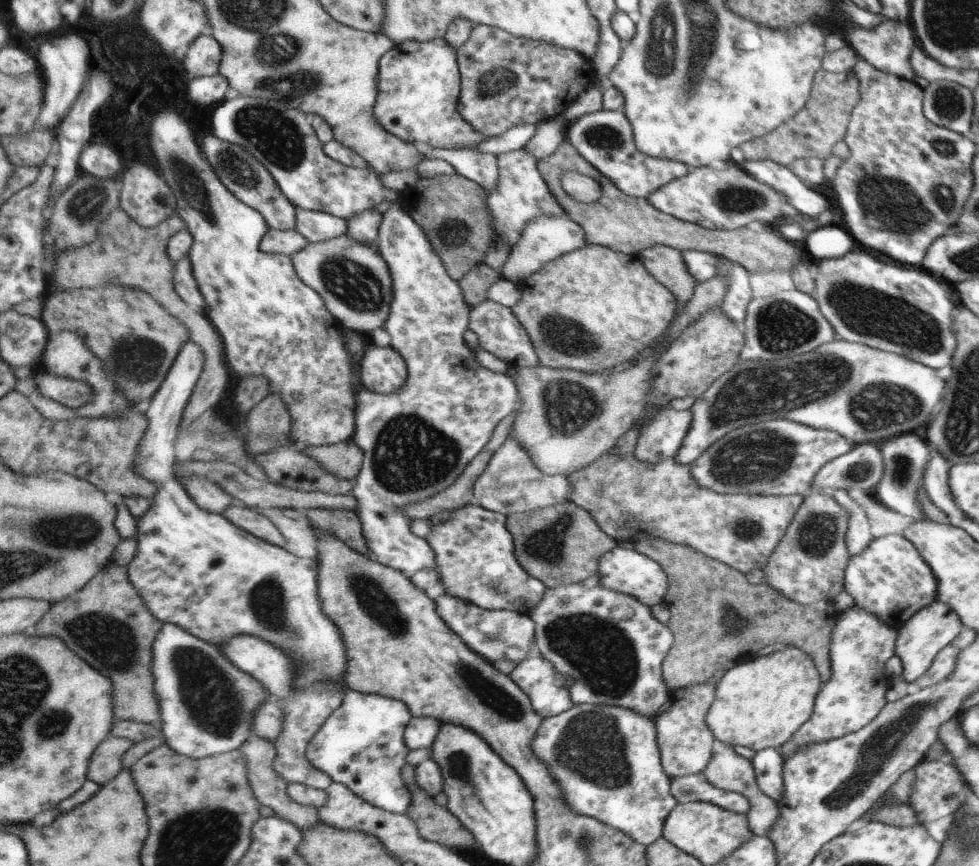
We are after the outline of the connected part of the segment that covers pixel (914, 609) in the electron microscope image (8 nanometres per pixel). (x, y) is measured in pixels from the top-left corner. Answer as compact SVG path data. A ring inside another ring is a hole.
M889 535L874 539L865 551L850 558L845 574L845 590L852 596L856 606L860 604L862 608L877 613L882 620L886 620L886 624L901 628L922 608L937 601L937 578L912 541L903 536Z

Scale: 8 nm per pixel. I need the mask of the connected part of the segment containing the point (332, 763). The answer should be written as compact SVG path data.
M349 689L345 703L334 712L325 727L310 744L309 760L317 768L333 777L333 780L350 788L362 801L390 813L402 814L412 806L412 794L405 785L401 773L406 764L406 754L410 750L408 742L404 742L404 728L412 722L412 714L405 702L380 694L362 694Z

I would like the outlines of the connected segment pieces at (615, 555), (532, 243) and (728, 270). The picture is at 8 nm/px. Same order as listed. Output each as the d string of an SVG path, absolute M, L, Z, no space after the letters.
M617 545L616 548L610 550L600 560L597 573L600 576L602 588L629 593L630 596L636 596L638 600L644 602L644 604L648 604L650 607L657 607L664 600L666 592L668 592L668 580L666 580L668 574L662 572L662 568L658 566L656 561L636 552L632 546Z
M538 216L537 220L532 220L524 231L519 244L511 247L510 255L504 266L502 266L501 276L503 279L512 282L516 286L522 286L524 280L530 280L530 276L538 275L543 267L549 266L554 260L561 259L562 256L569 255L570 252L578 251L588 243L584 229L576 220L562 216Z
M718 256L718 268L720 270L716 272L716 276L718 278L724 276L724 280L730 282L730 286L728 286L729 296L719 309L724 312L724 316L730 322L736 322L742 326L746 320L748 304L752 298L749 273L741 265L732 263L722 256Z

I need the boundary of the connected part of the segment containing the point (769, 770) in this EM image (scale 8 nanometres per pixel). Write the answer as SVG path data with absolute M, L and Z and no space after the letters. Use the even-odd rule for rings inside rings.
M779 749L756 751L756 756L750 761L757 774L758 787L776 803L784 796L783 770L785 759Z

